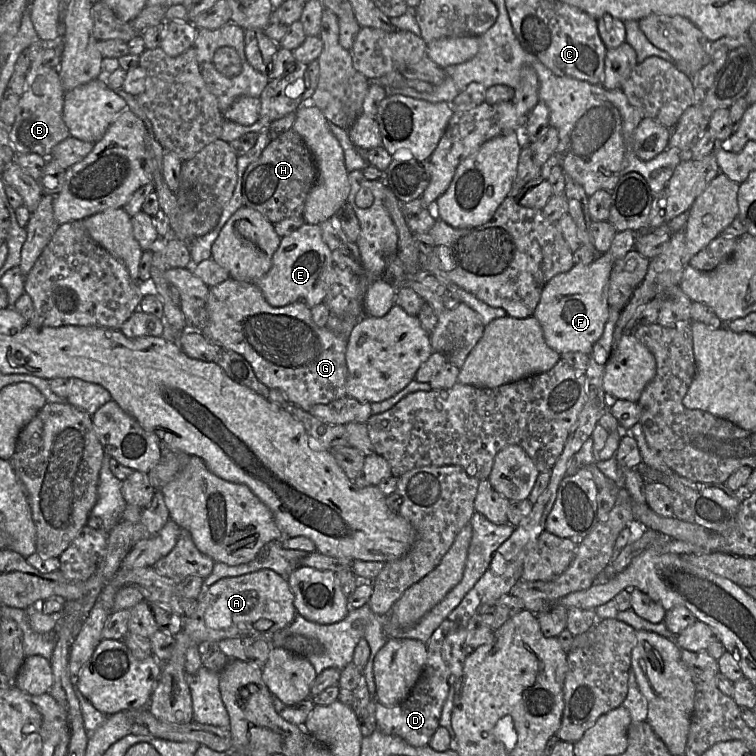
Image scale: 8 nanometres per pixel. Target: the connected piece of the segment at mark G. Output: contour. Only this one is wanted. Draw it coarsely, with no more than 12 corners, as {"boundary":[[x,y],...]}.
{"boundary":[[254,283],[210,287],[200,332],[291,406],[347,395],[348,339]]}

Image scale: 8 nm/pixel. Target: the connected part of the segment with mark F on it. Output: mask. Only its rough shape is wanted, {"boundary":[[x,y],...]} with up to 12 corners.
{"boundary":[[617,232],[591,264],[547,282],[534,316],[549,347],[591,353],[610,315]]}

